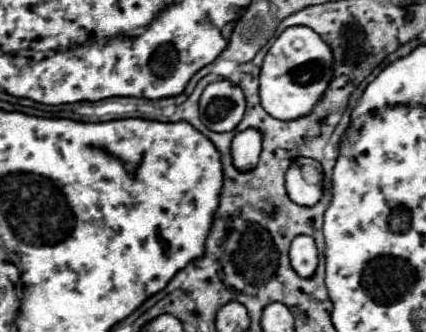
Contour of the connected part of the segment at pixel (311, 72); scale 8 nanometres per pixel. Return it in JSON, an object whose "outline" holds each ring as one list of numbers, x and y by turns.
{"outline":[[287,27,267,51,261,67,259,95,265,111,281,121,309,115,313,111,313,105,321,101,325,89,333,81,333,61,335,49,327,41,323,41,323,37,317,35,313,29]]}

